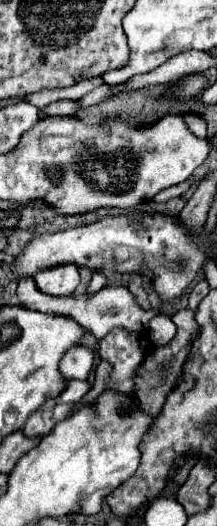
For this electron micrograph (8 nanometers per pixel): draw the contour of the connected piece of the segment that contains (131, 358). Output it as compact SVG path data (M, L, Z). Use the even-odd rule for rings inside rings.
M110 331L106 339L100 341L100 359L112 363L112 377L108 389L122 393L134 393L132 377L144 359L144 351L138 347L140 335L130 335L130 331Z

